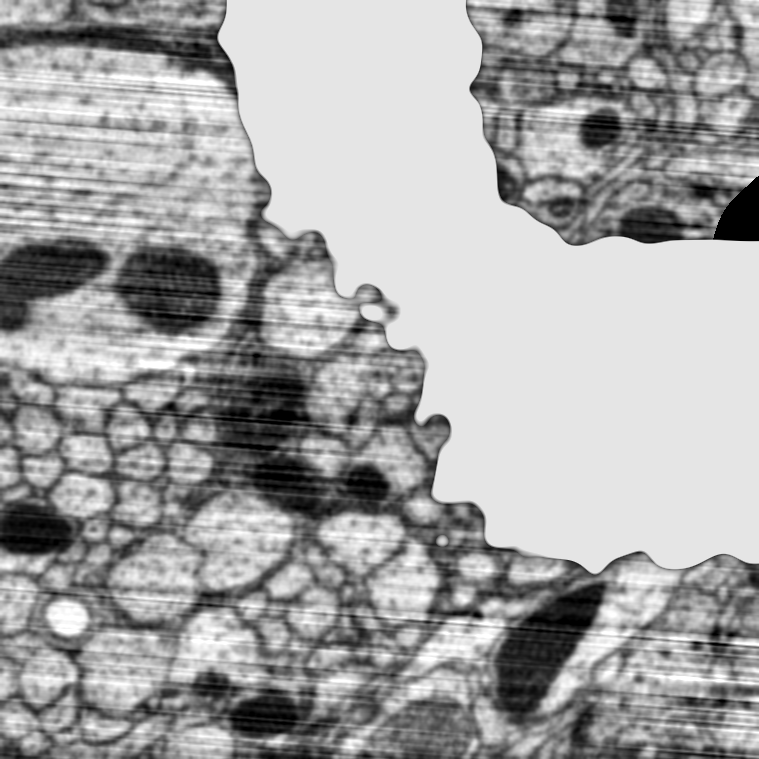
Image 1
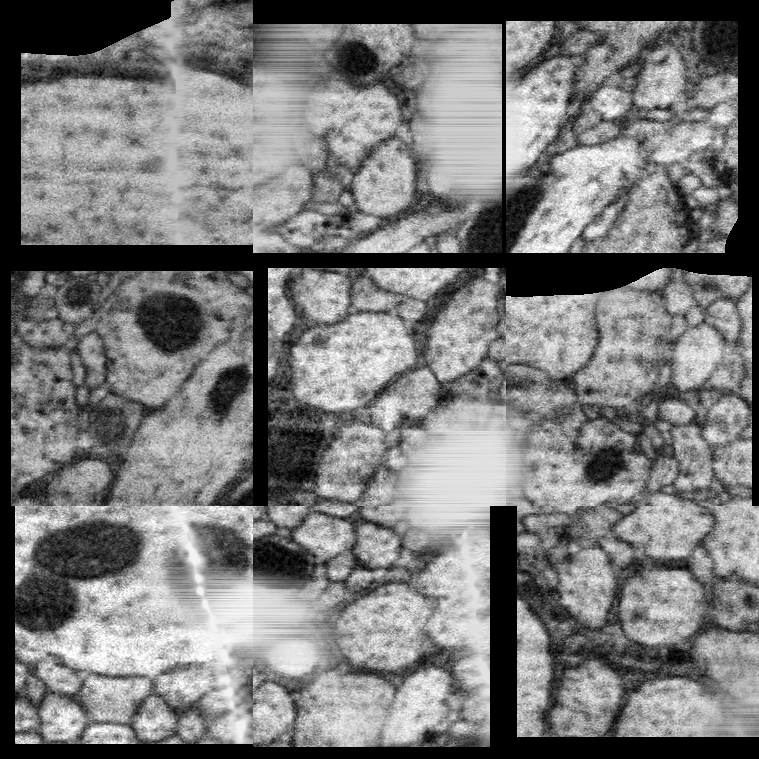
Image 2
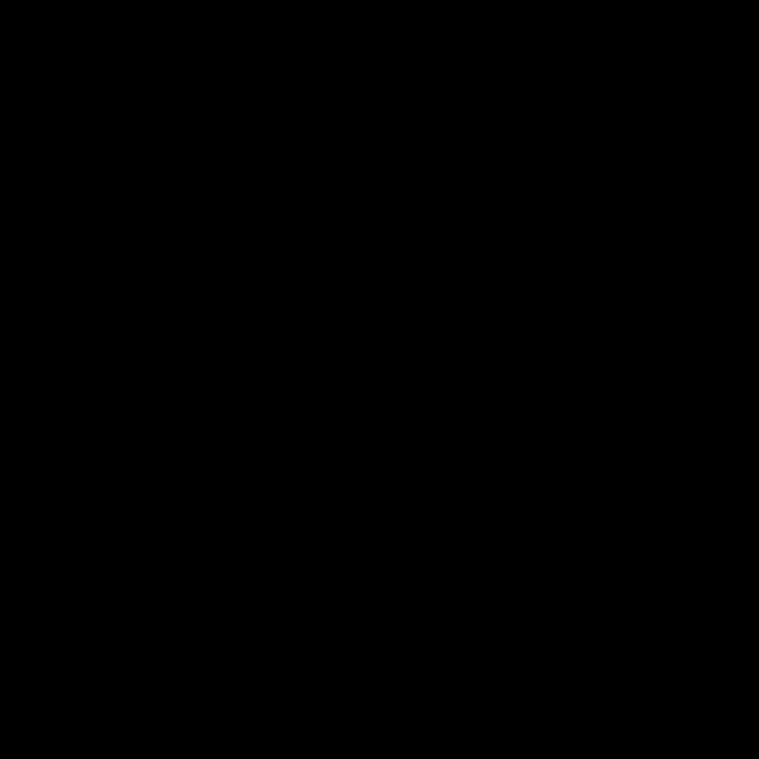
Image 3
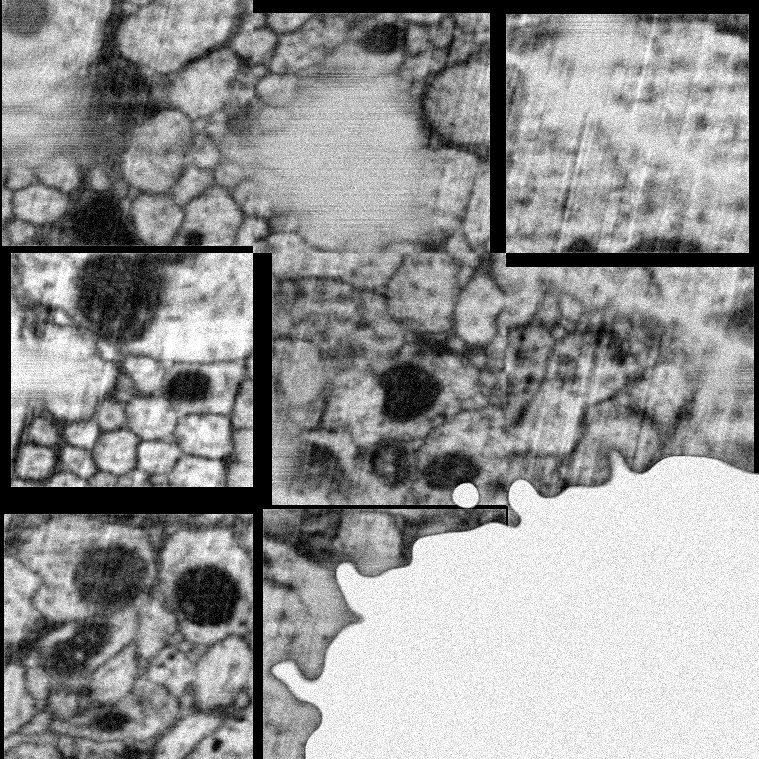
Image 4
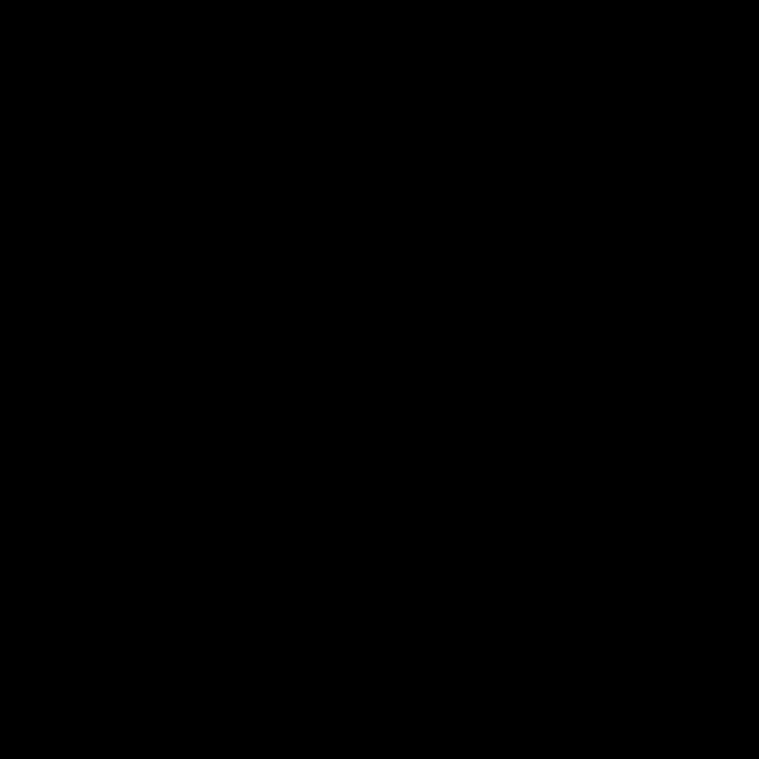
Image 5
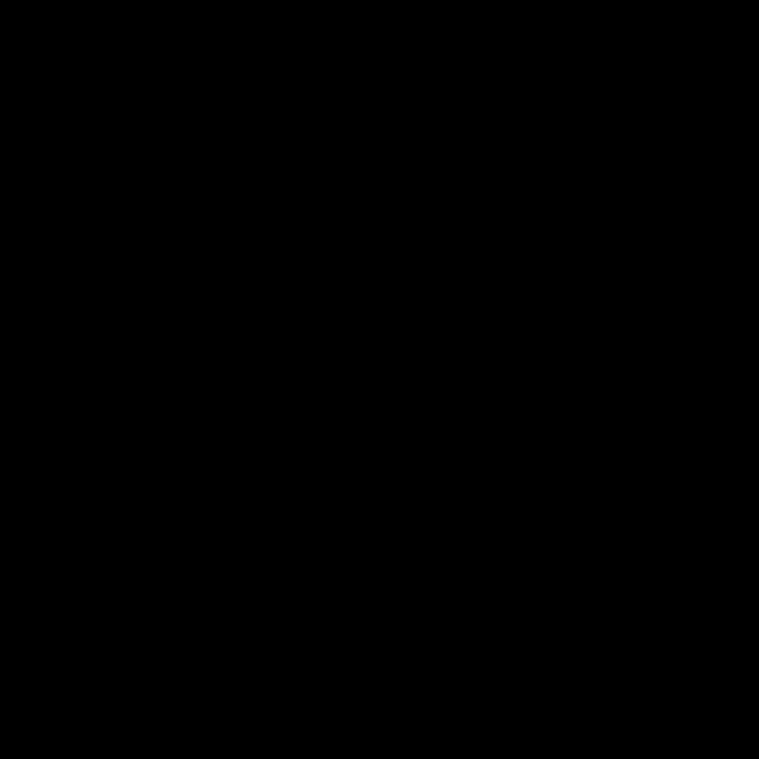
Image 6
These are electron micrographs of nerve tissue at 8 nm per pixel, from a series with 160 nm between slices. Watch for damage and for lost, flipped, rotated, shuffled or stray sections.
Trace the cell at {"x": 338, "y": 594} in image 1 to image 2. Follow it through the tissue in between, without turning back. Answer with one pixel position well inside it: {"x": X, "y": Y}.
{"x": 276, "y": 201}

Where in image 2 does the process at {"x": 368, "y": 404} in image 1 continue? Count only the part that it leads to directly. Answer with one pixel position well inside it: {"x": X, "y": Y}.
{"x": 382, "y": 488}

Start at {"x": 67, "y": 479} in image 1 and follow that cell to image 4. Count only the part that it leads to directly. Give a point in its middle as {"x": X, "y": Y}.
{"x": 193, "y": 477}

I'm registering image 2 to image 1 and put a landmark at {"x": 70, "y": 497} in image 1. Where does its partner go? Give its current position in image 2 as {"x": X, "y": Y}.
{"x": 303, "y": 530}

